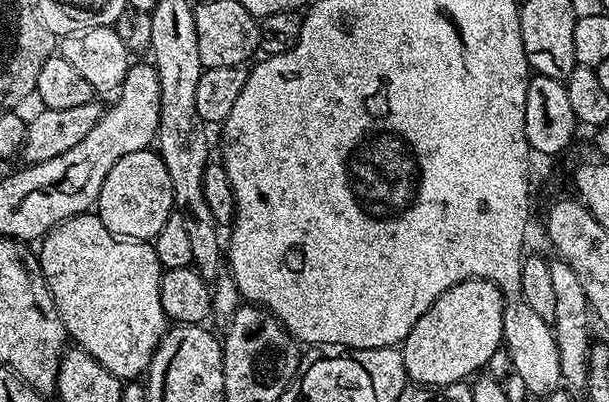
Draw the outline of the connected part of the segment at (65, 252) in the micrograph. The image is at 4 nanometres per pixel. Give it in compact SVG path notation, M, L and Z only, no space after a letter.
M90 211L56 225L51 232L45 234L40 245L41 273L72 344L84 353L90 353L104 369L116 377L140 378L137 376L140 373L142 376L148 370L153 352L167 332L167 318L159 299L163 270L152 244L117 237L107 231L107 227L103 227L96 212Z

